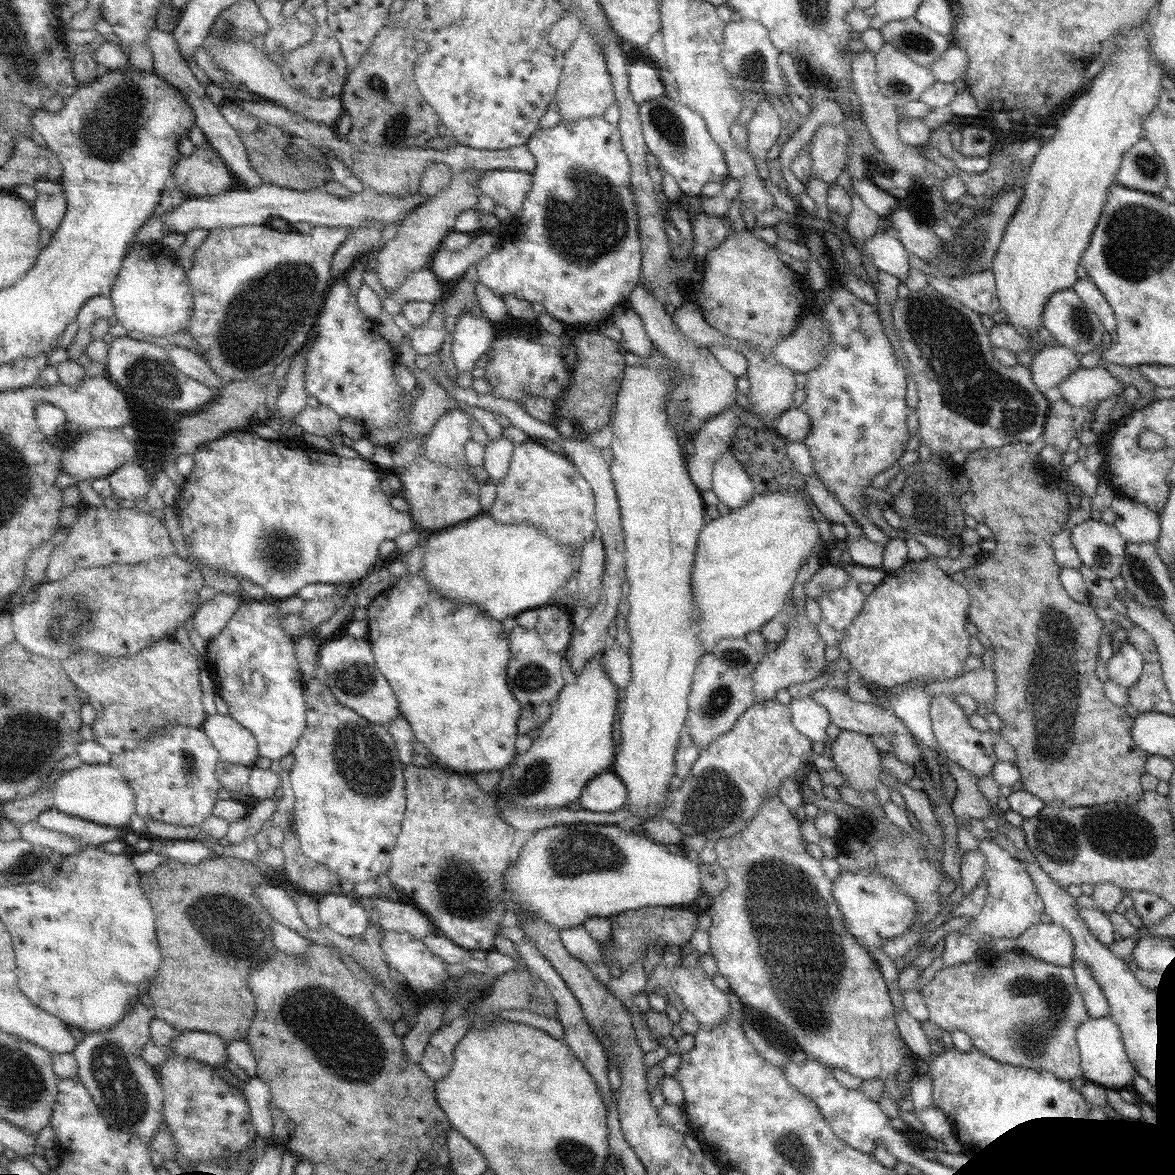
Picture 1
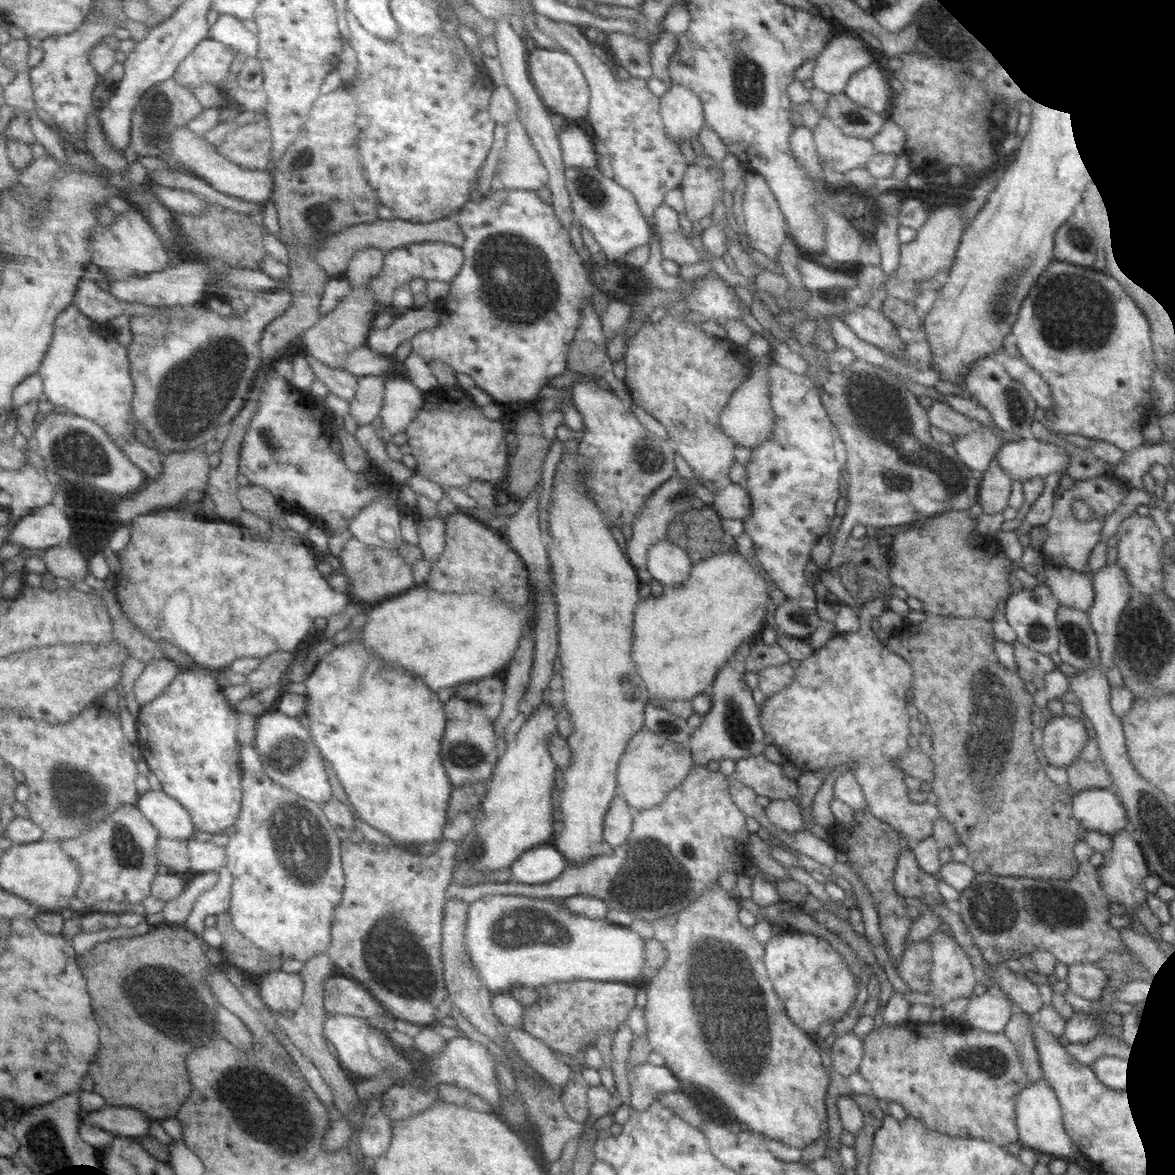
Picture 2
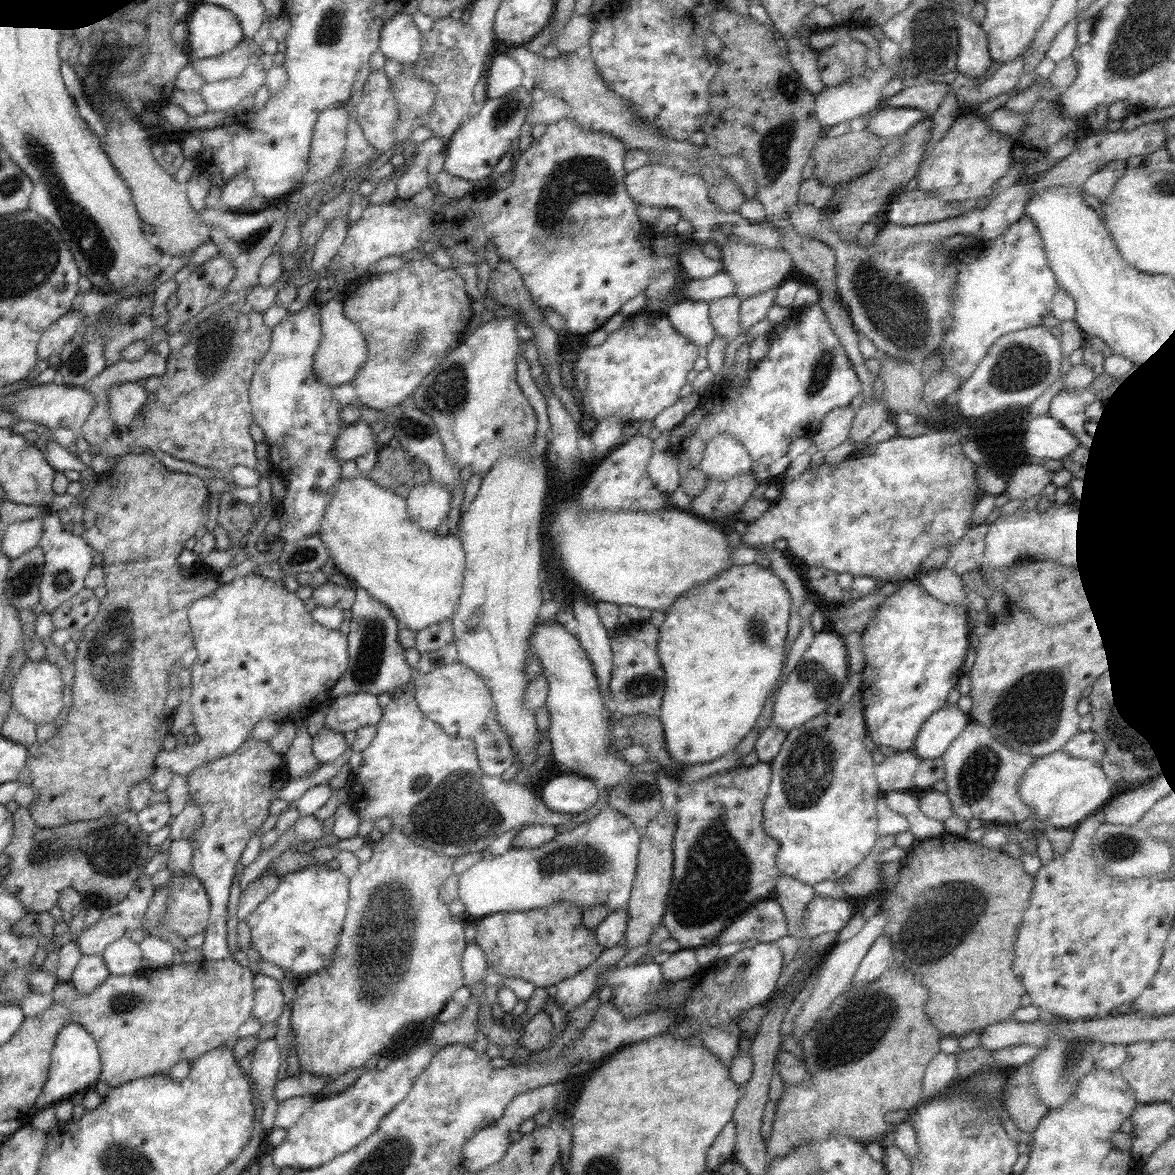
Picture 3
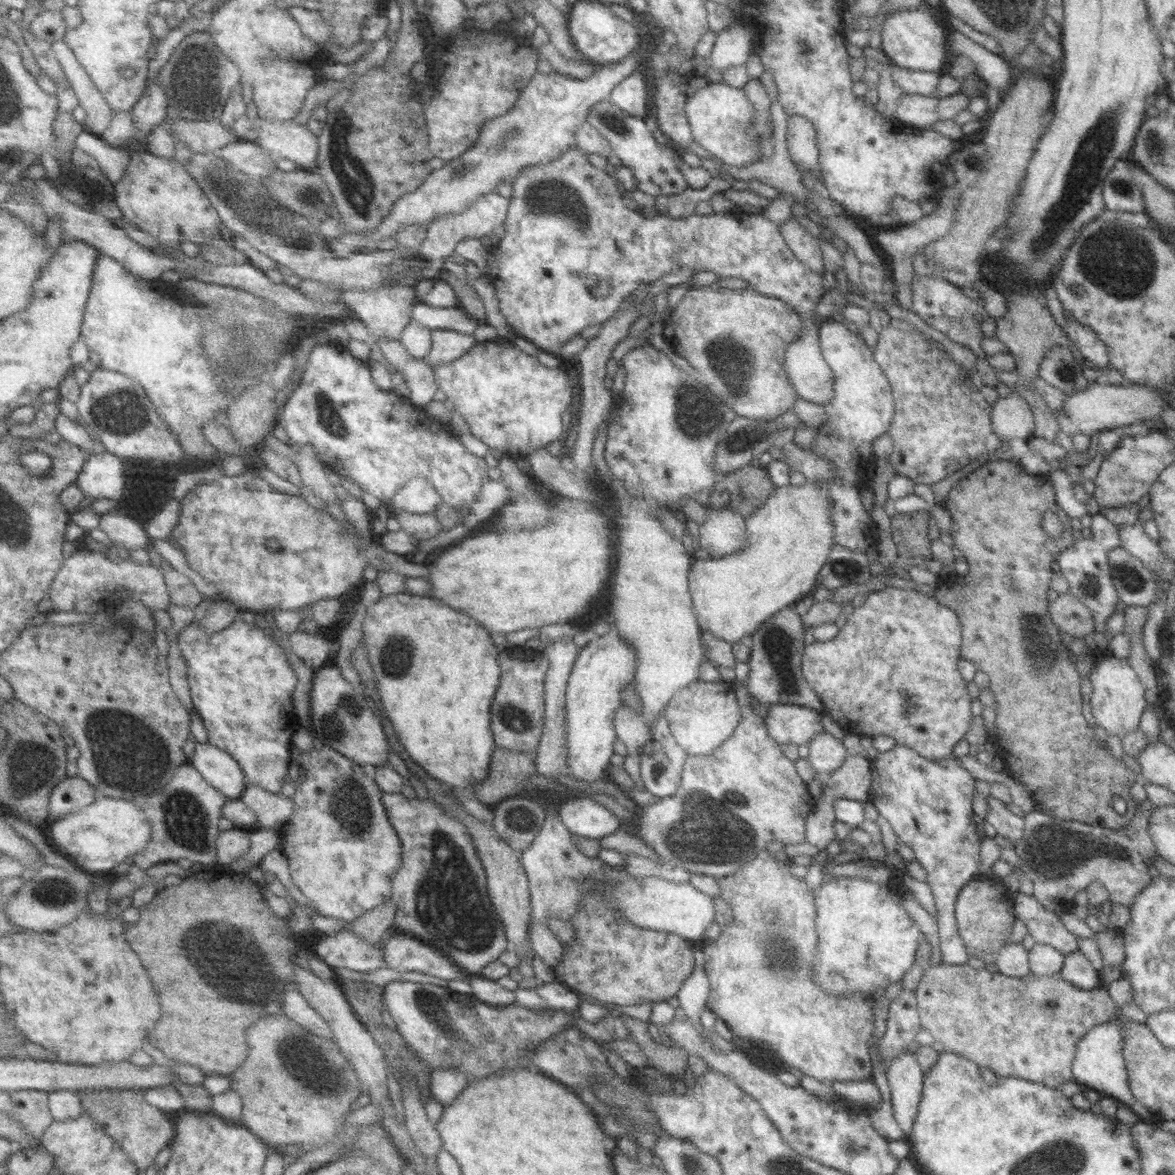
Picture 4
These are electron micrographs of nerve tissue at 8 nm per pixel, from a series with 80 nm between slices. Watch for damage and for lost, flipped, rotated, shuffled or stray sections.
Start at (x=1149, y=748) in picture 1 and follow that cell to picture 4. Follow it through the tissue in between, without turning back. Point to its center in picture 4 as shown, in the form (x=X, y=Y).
(x=1160, y=764)

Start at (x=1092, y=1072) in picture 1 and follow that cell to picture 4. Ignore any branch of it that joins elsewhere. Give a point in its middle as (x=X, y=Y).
(x=1099, y=1064)

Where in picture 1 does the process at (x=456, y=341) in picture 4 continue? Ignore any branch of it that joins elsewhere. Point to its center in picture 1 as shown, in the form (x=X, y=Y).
(x=473, y=333)

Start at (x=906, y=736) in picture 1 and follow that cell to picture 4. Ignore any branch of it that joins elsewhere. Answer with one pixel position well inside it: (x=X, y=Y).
(x=790, y=726)

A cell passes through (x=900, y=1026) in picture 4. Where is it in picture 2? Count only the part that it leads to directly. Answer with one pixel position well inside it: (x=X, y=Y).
(x=848, y=1052)

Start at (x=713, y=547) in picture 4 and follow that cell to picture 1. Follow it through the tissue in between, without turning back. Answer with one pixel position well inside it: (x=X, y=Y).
(x=730, y=482)

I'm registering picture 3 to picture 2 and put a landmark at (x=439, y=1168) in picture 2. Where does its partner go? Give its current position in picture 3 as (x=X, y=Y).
(x=680, y=1094)

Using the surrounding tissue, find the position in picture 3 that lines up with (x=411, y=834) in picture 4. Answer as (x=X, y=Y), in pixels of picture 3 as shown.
(x=749, y=803)

